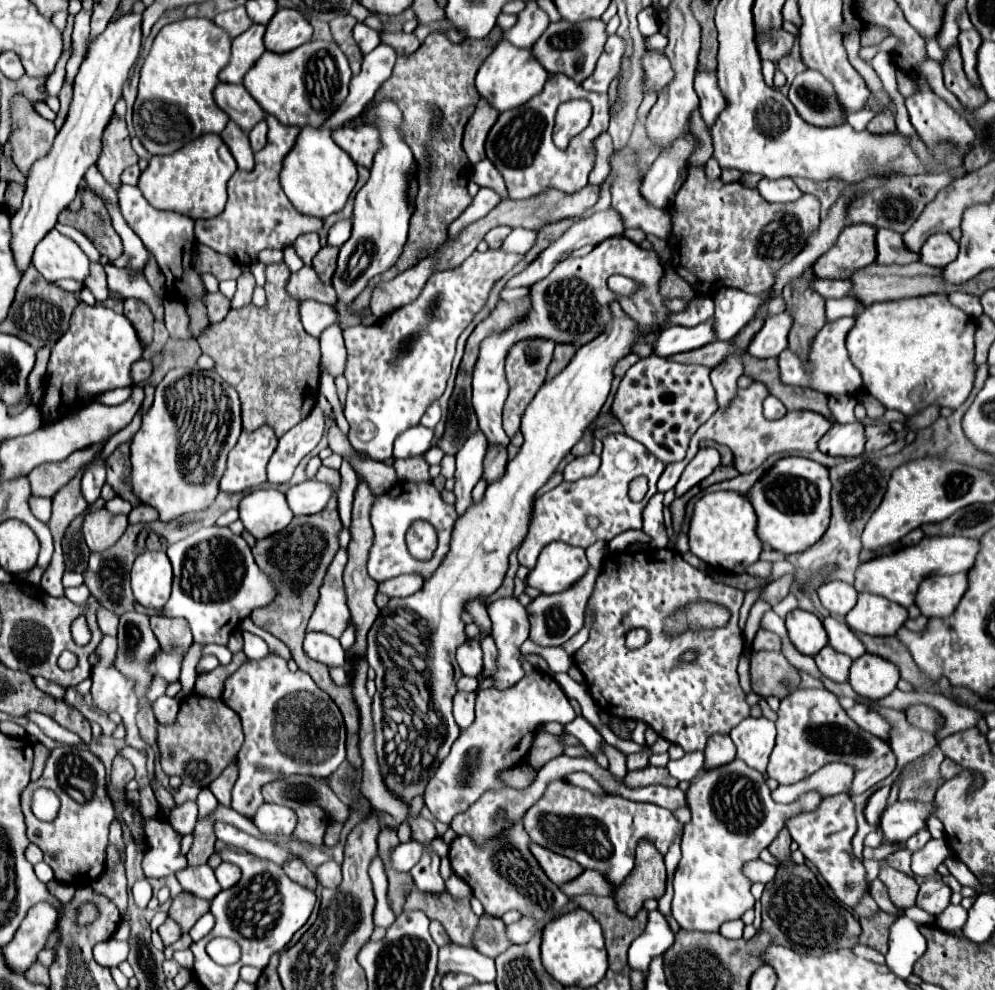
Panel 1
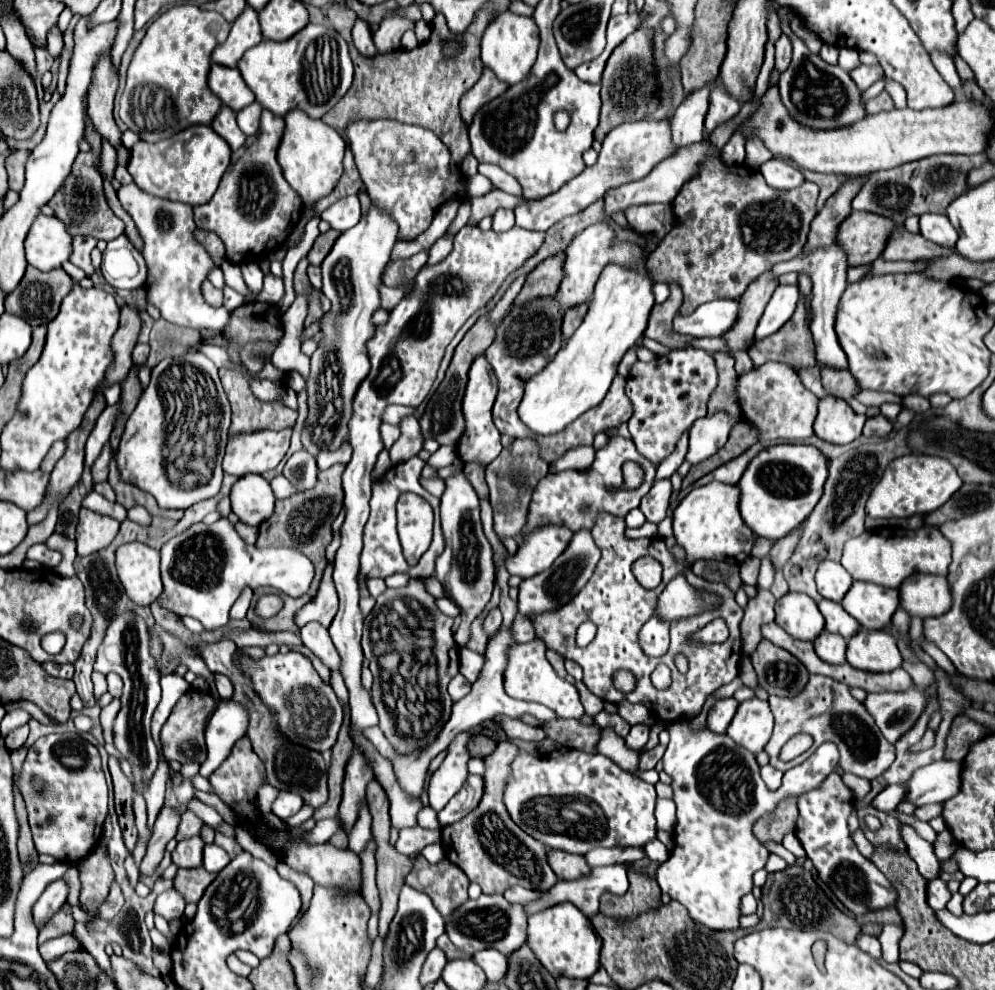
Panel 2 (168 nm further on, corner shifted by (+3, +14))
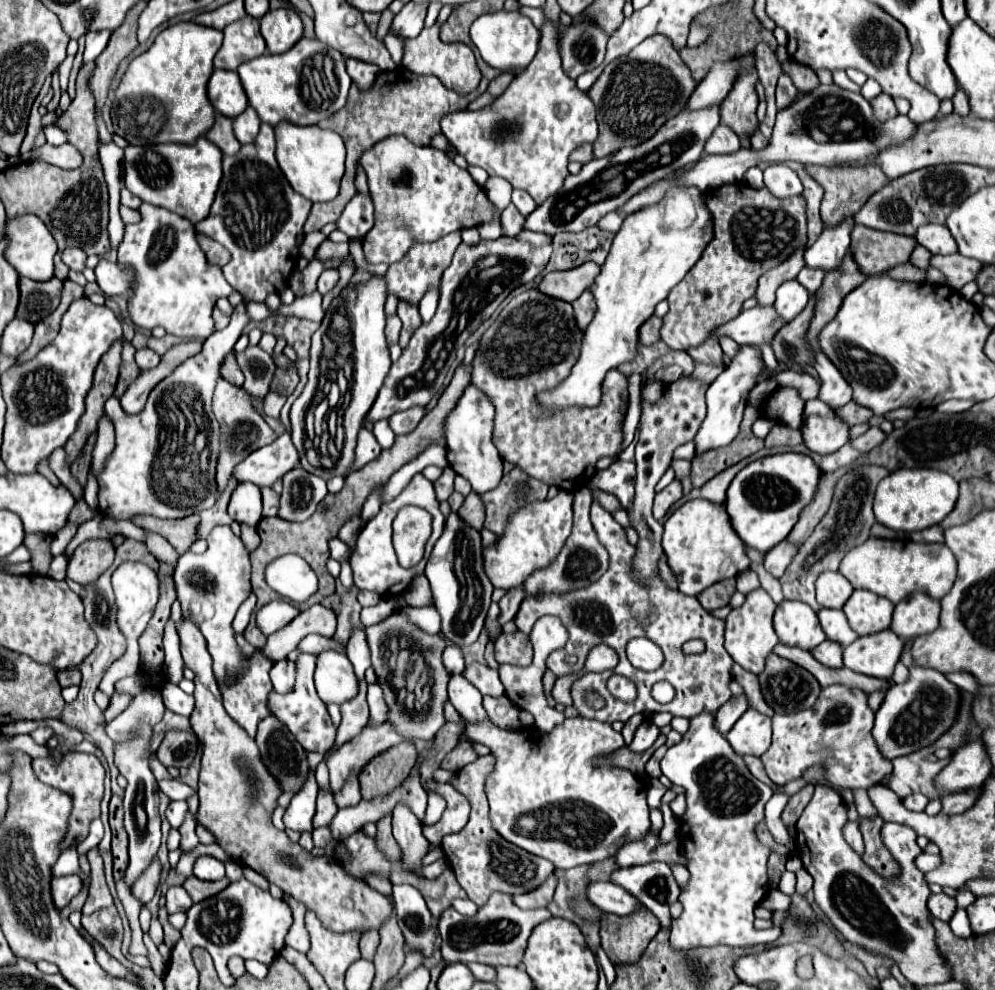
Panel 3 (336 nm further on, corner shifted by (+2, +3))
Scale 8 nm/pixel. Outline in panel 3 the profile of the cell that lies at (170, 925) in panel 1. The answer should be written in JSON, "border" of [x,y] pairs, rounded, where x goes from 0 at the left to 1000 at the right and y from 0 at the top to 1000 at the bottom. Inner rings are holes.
{"border":[[[171,896],[169,898],[169,902],[167,902],[167,920],[169,920],[169,924],[181,922],[181,920],[187,922],[187,918],[191,918],[191,914],[193,914],[193,908],[189,906],[189,902],[183,896]]]}

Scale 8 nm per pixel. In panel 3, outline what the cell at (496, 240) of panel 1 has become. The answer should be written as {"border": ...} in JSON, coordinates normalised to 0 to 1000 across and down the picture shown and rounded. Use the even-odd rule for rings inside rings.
{"border":[[[513,205],[507,213],[505,213],[505,231],[507,231],[507,237],[511,239],[517,239],[525,233],[525,225],[527,225],[527,219],[523,217],[523,213]]]}

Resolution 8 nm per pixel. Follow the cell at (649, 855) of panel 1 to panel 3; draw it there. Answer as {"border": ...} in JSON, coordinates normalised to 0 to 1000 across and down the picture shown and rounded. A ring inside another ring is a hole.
{"border":[[[643,916],[629,926],[605,924],[605,957],[615,973],[639,973],[651,951],[663,940],[663,930],[653,918]]]}

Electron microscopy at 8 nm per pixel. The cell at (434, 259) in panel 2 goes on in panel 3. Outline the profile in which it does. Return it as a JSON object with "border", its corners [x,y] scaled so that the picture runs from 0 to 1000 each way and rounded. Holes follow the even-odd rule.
{"border":[[[432,290],[428,294],[428,298],[424,300],[422,304],[422,318],[424,318],[424,324],[432,324],[436,314],[438,314],[438,308],[440,308],[440,298],[442,298],[442,292],[440,290]]]}

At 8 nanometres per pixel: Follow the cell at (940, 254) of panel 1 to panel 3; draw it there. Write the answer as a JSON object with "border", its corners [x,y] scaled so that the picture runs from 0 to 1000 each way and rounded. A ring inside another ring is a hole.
{"border":[[[927,227],[921,235],[921,243],[929,247],[935,256],[945,256],[945,258],[955,258],[961,256],[961,243],[957,235],[953,233],[951,227]]]}

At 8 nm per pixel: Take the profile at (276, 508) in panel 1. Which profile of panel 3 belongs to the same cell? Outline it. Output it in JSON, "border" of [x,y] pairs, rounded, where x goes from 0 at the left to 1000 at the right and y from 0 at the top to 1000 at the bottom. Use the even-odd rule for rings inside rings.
{"border":[[[239,488],[229,510],[229,518],[235,526],[257,532],[263,524],[261,492],[255,488]]]}

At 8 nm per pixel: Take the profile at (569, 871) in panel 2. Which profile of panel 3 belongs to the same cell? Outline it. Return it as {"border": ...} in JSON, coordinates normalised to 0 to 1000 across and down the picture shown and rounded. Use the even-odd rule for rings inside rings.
{"border":[[[597,890],[589,894],[589,906],[605,920],[617,924],[633,924],[637,918],[643,916],[633,902],[629,902],[621,894],[613,894],[611,890]]]}

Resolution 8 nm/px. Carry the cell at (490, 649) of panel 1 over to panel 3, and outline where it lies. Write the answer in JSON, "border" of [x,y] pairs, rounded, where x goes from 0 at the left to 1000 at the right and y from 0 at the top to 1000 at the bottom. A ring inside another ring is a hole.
{"border":[[[523,591],[523,593],[519,593],[519,595],[513,595],[513,597],[501,607],[503,613],[503,625],[501,625],[501,629],[503,629],[503,631],[506,632],[508,629],[511,629],[513,625],[519,623],[525,605],[527,605],[527,597],[525,597],[525,591]]]}

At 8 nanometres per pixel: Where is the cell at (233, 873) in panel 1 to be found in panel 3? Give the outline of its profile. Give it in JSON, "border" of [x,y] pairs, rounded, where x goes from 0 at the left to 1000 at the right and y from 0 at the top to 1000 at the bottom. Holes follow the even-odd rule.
{"border":[[[203,864],[195,872],[195,884],[205,890],[219,890],[225,886],[225,872],[213,864]]]}

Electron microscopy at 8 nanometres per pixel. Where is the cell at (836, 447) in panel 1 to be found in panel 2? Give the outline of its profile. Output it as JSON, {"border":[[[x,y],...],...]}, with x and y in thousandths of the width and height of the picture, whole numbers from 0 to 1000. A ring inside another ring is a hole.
{"border":[[[831,400],[823,404],[817,434],[819,434],[819,440],[829,446],[853,448],[861,440],[865,440],[869,424],[871,422],[865,418],[859,418],[849,404]]]}

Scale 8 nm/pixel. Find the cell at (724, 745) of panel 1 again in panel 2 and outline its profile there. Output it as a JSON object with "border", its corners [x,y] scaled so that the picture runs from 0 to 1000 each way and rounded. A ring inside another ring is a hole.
{"border":[[[727,705],[727,707],[721,707],[719,713],[713,717],[711,721],[711,735],[721,739],[721,741],[729,741],[733,729],[737,727],[739,723],[739,717],[741,717],[743,709],[739,705]]]}

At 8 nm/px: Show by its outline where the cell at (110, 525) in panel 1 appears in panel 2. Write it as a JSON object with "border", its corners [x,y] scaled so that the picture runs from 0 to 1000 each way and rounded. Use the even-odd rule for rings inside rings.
{"border":[[[83,513],[79,519],[77,537],[75,537],[77,562],[83,564],[83,562],[89,562],[89,560],[95,560],[95,558],[108,554],[114,547],[114,543],[118,541],[118,537],[120,537],[118,525]]]}

